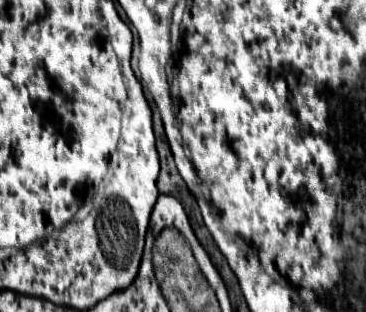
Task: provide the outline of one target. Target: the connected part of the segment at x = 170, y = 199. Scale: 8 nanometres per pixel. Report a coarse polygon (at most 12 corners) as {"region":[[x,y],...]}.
{"region":[[160,194],[152,210],[154,234],[168,226],[194,234],[182,204]]}

